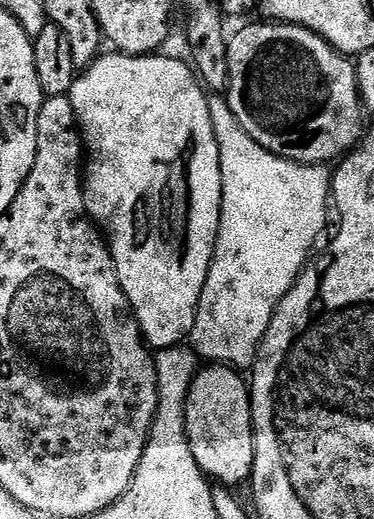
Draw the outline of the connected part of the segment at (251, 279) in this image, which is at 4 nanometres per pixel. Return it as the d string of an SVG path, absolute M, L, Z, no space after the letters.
M209 95L208 105L220 155L222 206L216 249L206 286L202 286L202 298L198 302L190 344L196 347L197 354L204 362L231 362L237 369L248 370L255 365L260 343L264 340L276 308L309 263L313 255L312 247L328 224L333 173L327 172L329 169L324 166L296 164L254 142L254 138L242 130L242 122L234 118L234 110L230 110L223 95Z

